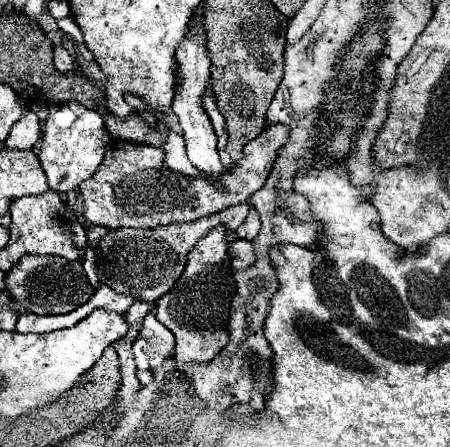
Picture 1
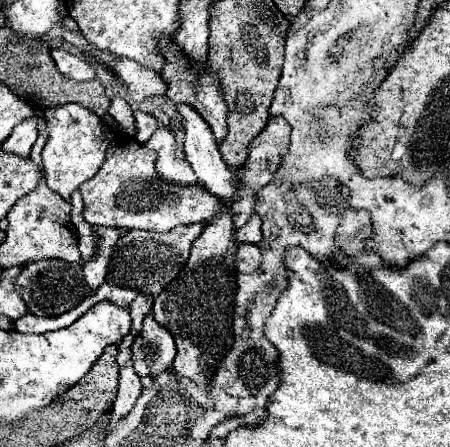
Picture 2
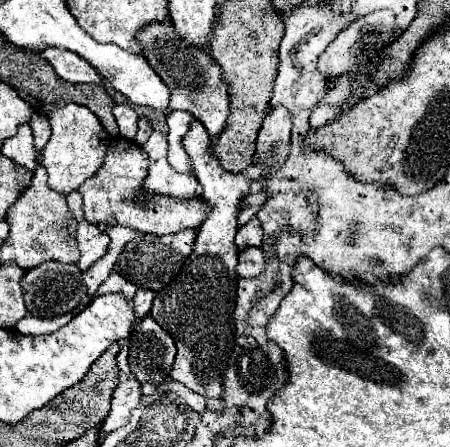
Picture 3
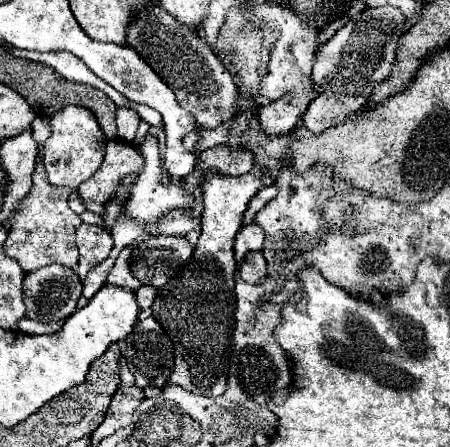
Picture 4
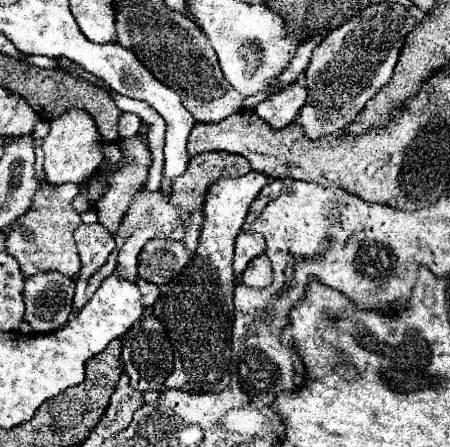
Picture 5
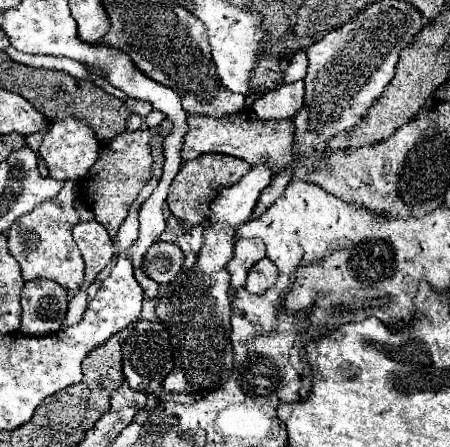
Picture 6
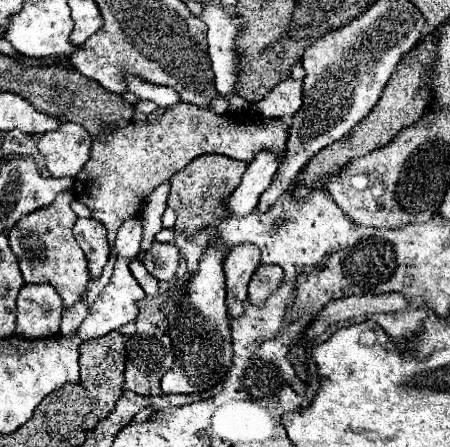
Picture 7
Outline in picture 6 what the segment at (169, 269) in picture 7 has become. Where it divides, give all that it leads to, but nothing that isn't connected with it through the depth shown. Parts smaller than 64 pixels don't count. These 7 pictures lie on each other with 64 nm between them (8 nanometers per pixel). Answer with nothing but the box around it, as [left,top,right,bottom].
[142,240,184,284]

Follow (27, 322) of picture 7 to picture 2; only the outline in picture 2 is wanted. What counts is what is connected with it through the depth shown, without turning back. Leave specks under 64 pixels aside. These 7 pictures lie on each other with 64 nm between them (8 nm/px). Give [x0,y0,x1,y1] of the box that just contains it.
[24,258,92,316]

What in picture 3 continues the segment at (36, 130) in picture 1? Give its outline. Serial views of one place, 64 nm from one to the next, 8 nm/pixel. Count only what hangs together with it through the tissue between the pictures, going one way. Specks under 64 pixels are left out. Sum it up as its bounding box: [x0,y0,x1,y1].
[2,124,36,170]

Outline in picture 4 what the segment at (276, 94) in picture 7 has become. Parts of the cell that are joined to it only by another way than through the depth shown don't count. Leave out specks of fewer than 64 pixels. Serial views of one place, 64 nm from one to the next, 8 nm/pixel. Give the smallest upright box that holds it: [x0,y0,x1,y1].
[258,98,298,136]

